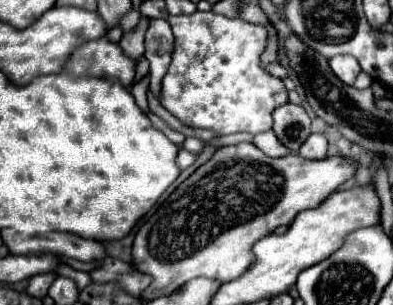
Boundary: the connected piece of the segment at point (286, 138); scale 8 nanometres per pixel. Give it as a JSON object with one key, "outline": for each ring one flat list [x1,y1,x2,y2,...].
{"outline":[[287,103,273,111,273,133,291,151,297,153,303,141,309,137,311,119,303,107]]}

